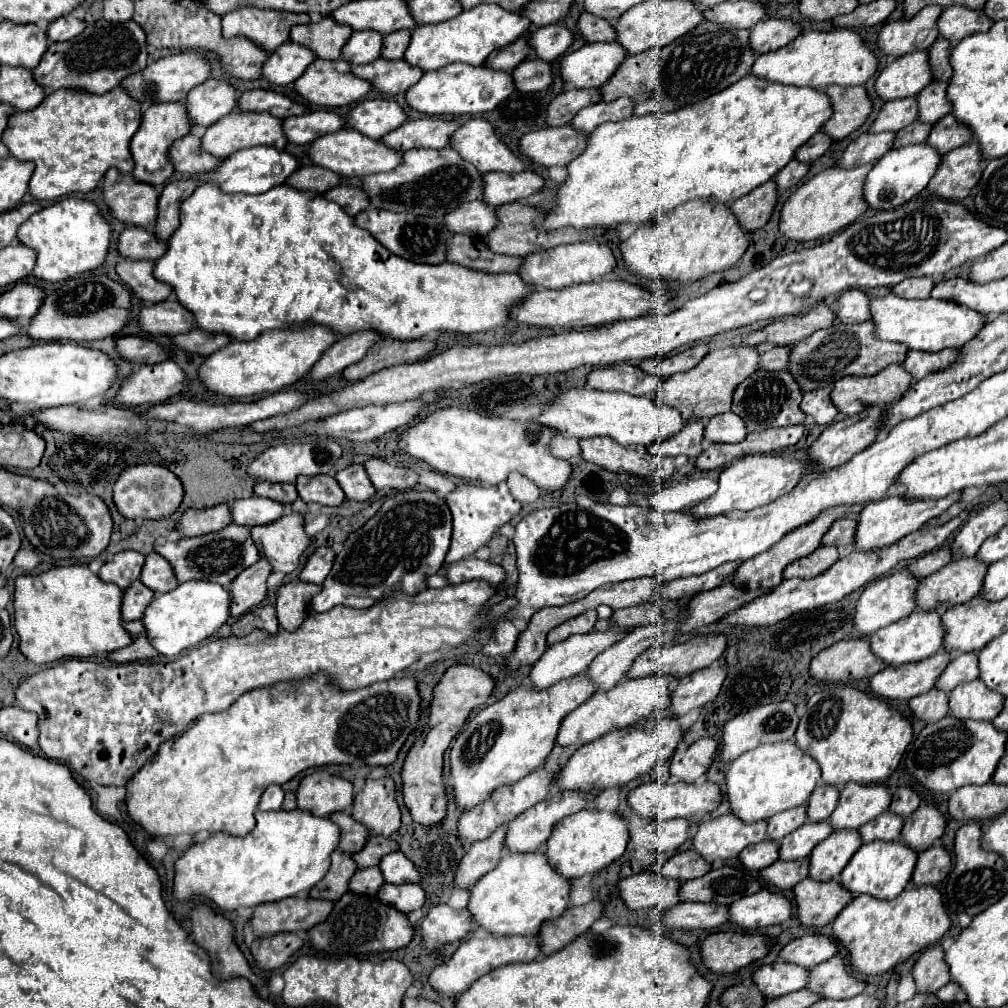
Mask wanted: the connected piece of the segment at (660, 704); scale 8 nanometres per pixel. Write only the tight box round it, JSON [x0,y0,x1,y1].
[556,676,676,746]

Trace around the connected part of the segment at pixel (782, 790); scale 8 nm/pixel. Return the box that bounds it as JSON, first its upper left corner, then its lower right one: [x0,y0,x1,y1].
[726,742,820,824]

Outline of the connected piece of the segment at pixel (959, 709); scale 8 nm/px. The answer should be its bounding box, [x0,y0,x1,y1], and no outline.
[948,680,1004,720]

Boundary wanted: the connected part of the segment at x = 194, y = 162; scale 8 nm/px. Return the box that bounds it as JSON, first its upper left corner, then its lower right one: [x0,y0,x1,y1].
[168,134,220,176]

